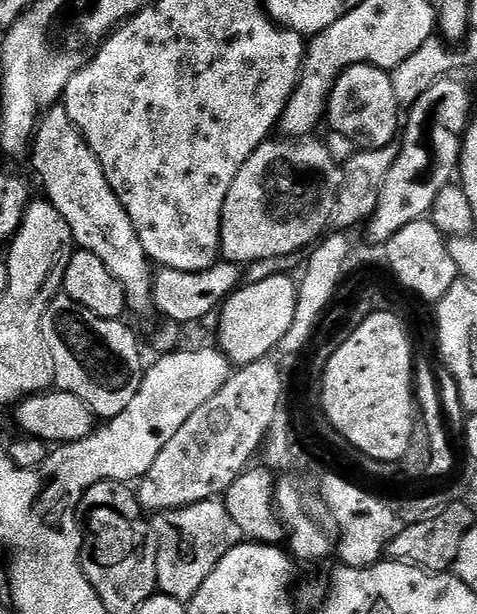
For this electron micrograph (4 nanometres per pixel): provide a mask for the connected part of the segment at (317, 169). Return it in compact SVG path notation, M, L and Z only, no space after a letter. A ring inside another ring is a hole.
M269 138L238 170L230 194L222 206L220 223L220 251L229 264L247 266L260 259L278 258L279 255L303 253L311 249L329 231L332 215L340 193L341 165L330 158L325 141L318 138Z

